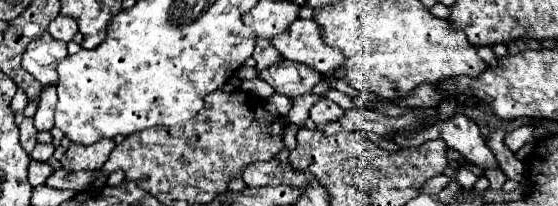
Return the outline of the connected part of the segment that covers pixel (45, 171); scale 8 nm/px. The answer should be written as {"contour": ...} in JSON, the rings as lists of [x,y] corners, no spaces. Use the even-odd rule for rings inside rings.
{"contour":[[[50,158],[50,160],[46,160],[46,162],[30,162],[30,168],[28,168],[28,182],[32,184],[32,186],[40,186],[40,184],[44,184],[44,180],[54,172],[54,170],[58,170],[60,168],[60,162],[56,160],[56,158]]]}

